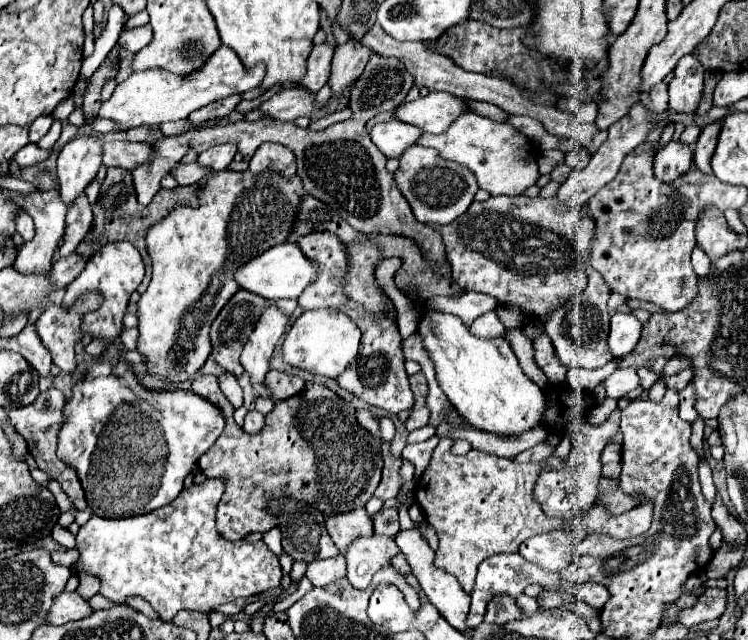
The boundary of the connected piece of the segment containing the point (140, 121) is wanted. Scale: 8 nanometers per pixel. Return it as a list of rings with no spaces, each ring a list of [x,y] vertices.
[[[221,45],[207,61],[205,67],[199,67],[193,75],[173,75],[169,71],[153,69],[153,71],[135,71],[127,81],[119,83],[113,91],[111,99],[103,101],[97,117],[113,119],[125,129],[139,125],[159,125],[165,121],[185,119],[191,111],[201,109],[217,99],[225,99],[229,95],[239,95],[249,89],[255,89],[265,75],[265,67],[257,65],[251,73],[243,67],[237,53],[225,45]]]

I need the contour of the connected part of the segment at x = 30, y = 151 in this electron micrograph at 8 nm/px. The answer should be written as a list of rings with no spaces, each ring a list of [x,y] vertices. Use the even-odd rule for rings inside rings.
[[[29,143],[29,145],[25,145],[21,151],[17,151],[17,155],[15,155],[13,159],[17,161],[19,167],[29,167],[29,165],[35,165],[35,163],[41,163],[41,161],[49,159],[51,153],[53,153],[51,149],[49,149],[49,151],[43,151],[43,149],[39,149],[35,143]]]

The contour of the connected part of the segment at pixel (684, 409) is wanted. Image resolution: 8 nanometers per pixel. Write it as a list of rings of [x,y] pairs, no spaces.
[[[689,383],[679,393],[679,399],[681,399],[681,419],[693,423],[697,419],[697,411],[695,411],[695,387],[693,387],[693,383]]]

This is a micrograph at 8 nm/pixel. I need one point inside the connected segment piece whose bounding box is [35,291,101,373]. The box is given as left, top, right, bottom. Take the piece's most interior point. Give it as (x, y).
(58, 328)

